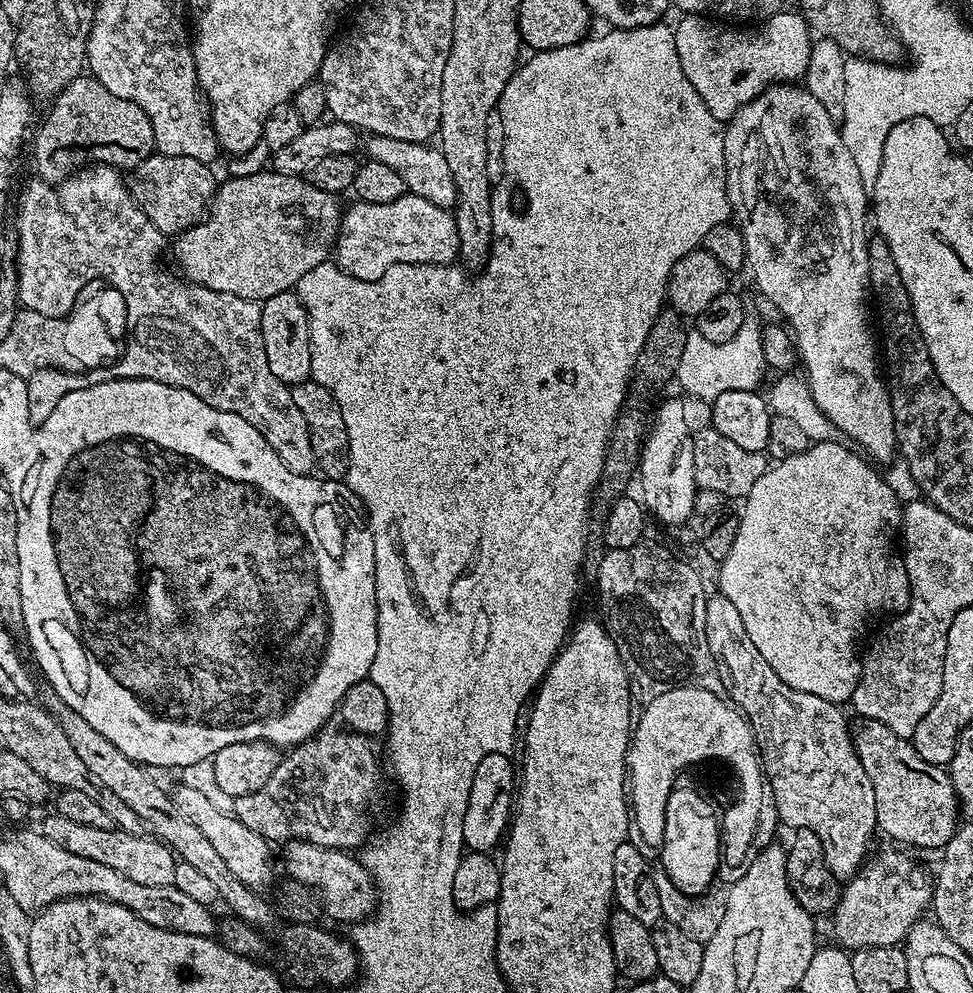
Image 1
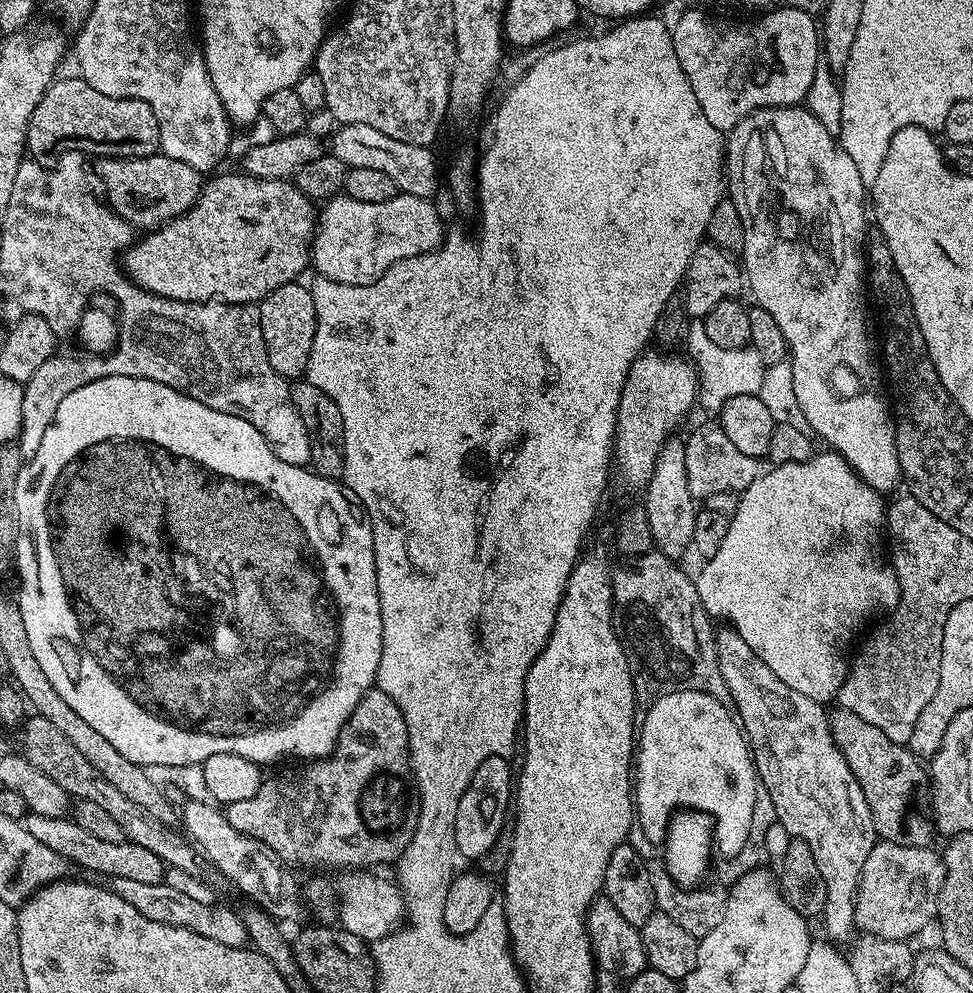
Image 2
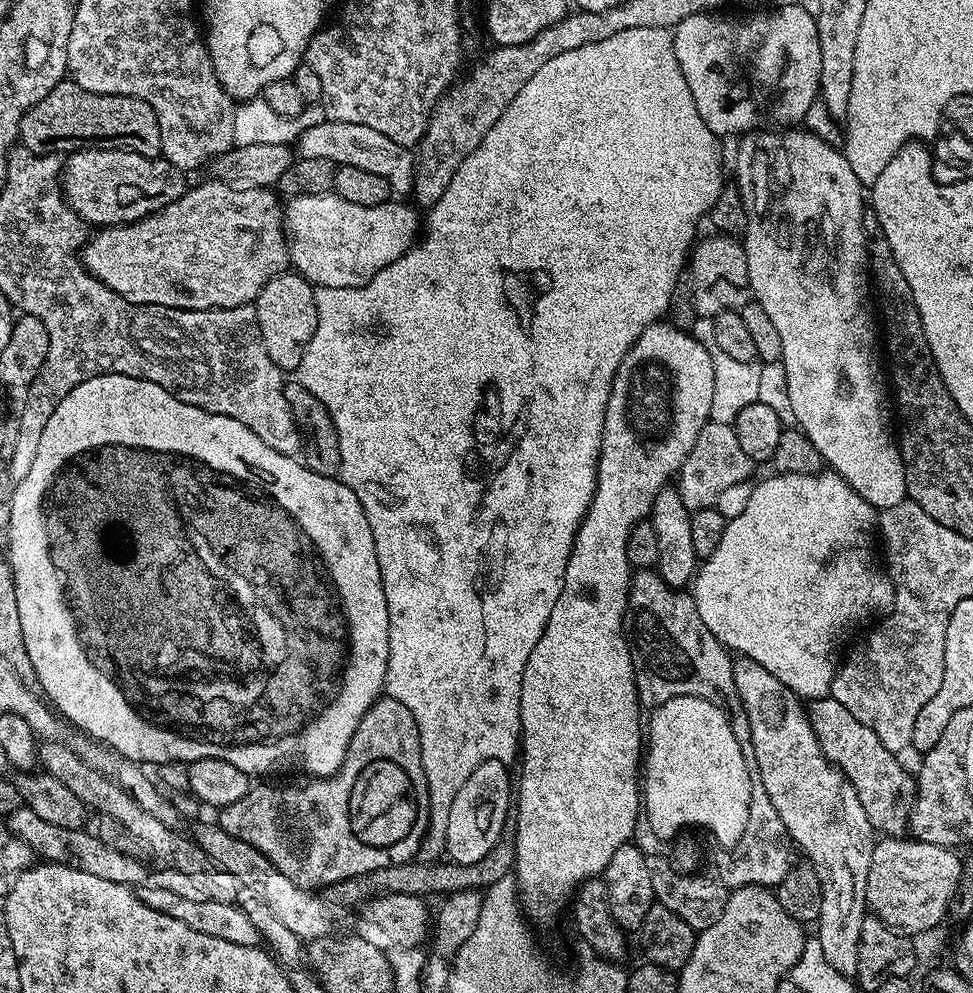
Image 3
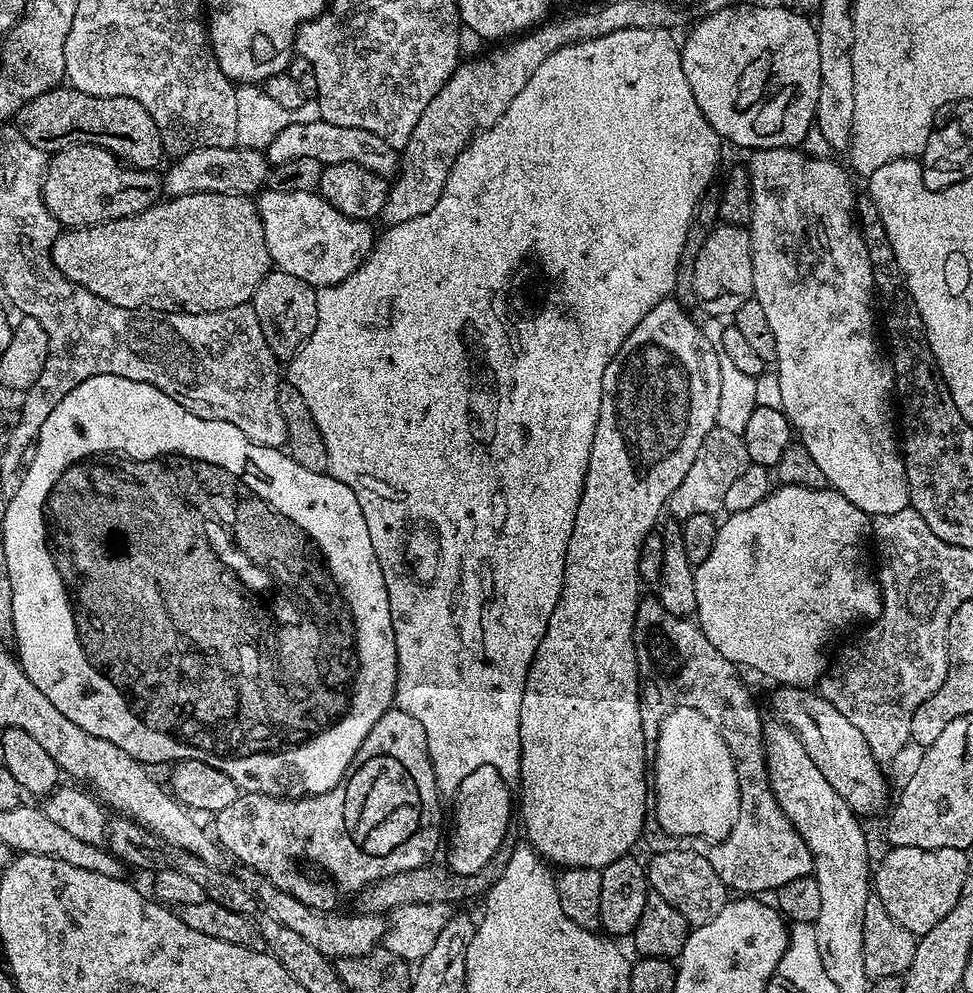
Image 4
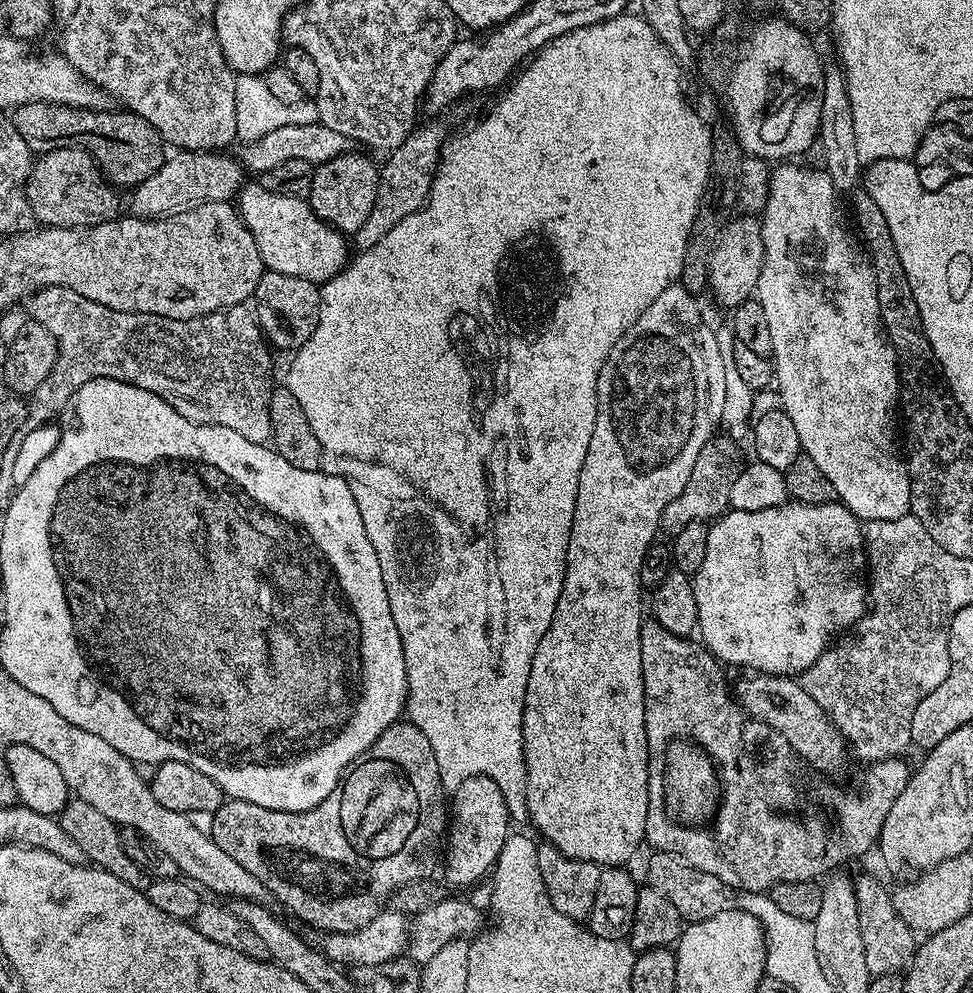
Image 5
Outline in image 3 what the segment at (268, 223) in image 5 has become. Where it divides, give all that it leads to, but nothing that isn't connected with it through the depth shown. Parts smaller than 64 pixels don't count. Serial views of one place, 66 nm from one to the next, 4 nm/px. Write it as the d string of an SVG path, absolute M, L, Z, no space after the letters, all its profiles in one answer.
M335 191L291 197L282 212L291 267L314 286L361 288L366 281L374 279L386 266L390 266L390 262L402 258L402 254L409 252L412 245L417 243L422 232L422 216L409 204L389 202L378 206L358 206L354 202L346 202L346 198L336 195Z

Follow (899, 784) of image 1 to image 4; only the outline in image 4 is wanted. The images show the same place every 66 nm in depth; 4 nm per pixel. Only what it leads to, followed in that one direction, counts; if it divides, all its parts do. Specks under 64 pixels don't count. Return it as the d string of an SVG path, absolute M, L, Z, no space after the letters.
M780 686L772 696L772 704L781 721L788 725L788 729L794 733L806 746L806 752L822 770L822 778L838 790L840 797L846 801L853 812L861 818L876 816L880 811L887 809L888 780L884 777L881 761L870 750L866 738L862 736L862 730L838 710L828 699L821 696L819 691L808 686Z

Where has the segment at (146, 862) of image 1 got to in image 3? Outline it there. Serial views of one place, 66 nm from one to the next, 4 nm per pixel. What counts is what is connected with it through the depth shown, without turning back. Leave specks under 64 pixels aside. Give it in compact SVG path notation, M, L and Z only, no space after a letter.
M27 806L14 810L14 814L7 817L7 826L22 842L30 845L37 857L53 864L71 864L78 870L86 870L86 874L95 874L97 878L107 878L110 882L118 882L129 886L140 886L145 883L144 860L134 858L130 854L122 854L119 850L110 850L91 830L84 828L67 828L53 826L50 822L42 822L34 810Z

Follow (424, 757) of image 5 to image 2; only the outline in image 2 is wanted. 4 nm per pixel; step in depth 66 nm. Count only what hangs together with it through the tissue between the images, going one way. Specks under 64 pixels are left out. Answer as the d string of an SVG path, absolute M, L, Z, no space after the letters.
M371 687L368 692L360 699L358 706L354 706L354 710L350 714L350 718L342 726L340 737L336 740L336 745L332 748L332 753L323 758L317 758L311 762L305 763L304 768L296 768L293 772L288 772L285 776L276 776L273 780L265 779L261 783L259 791L256 792L254 798L246 798L242 802L234 802L227 805L226 815L230 826L234 826L234 830L238 830L242 834L246 834L250 838L258 838L266 846L270 846L270 850L274 850L274 854L278 854L278 858L289 866L297 866L301 864L304 868L314 868L316 870L319 864L337 864L340 870L368 870L372 864L388 864L400 859L400 855L404 853L404 848L408 845L408 839L412 836L413 830L416 828L416 812L408 804L400 804L400 799L404 796L404 787L409 787L410 777L412 774L412 762L408 758L408 731L406 730L406 718L402 714L402 710L398 706L398 702L394 702L394 698L390 698L390 694L386 694L378 687Z

